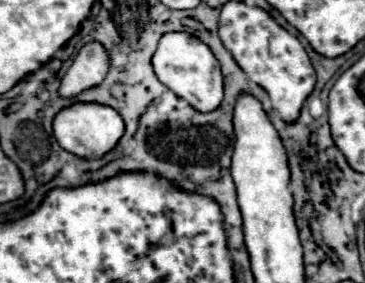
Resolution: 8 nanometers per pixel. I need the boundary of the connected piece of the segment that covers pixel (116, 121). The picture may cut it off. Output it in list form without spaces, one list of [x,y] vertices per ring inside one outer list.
[[[74,104],[58,112],[54,118],[54,136],[66,152],[80,158],[102,158],[114,150],[118,140],[124,136],[124,120],[118,112],[114,112],[114,108],[106,108],[102,104]]]

